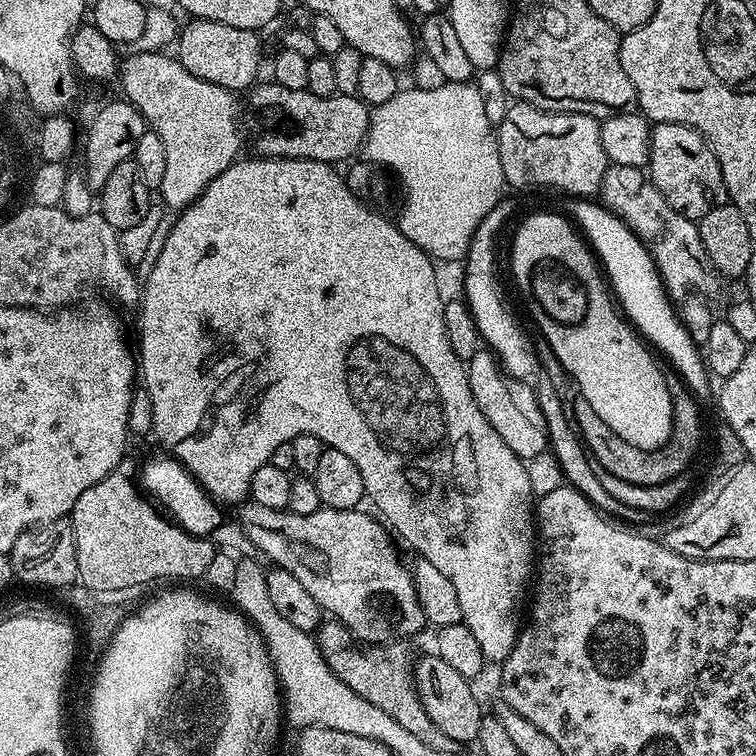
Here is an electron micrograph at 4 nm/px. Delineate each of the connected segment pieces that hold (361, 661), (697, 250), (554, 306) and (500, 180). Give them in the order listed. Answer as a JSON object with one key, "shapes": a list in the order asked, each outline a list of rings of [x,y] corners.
{"shapes":[[[[336,642],[332,648],[320,648],[320,652],[330,670],[334,670],[334,674],[338,674],[338,678],[342,678],[342,682],[346,682],[350,690],[354,690],[354,694],[366,698],[366,702],[374,702],[378,710],[390,714],[390,718],[394,718],[394,722],[398,722],[402,730],[414,734],[418,742],[426,742],[426,746],[442,750],[445,754],[461,751],[462,745],[454,738],[446,738],[446,734],[442,734],[442,730],[434,726],[430,714],[426,714],[420,695],[415,690],[414,656],[408,653],[408,648],[404,645],[407,643],[396,643],[400,644],[392,644],[389,648],[372,648],[369,652],[363,652],[360,648],[347,648],[344,642]]],[[[611,165],[598,196],[603,207],[615,214],[643,242],[660,271],[660,280],[669,297],[683,298],[697,290],[704,290],[700,288],[711,286],[714,271],[704,253],[697,221],[687,220],[685,216],[678,214],[678,210],[674,210],[674,206],[670,206],[652,185],[649,173],[644,168]]],[[[536,212],[533,216],[526,217],[521,222],[516,237],[512,240],[512,272],[516,275],[516,284],[520,287],[525,302],[528,303],[529,314],[536,319],[536,324],[540,327],[539,335],[550,346],[550,350],[554,350],[558,362],[562,362],[562,366],[568,371],[571,383],[578,389],[579,395],[584,396],[586,402],[590,402],[590,406],[594,406],[594,414],[598,414],[598,418],[602,418],[602,422],[606,422],[606,426],[610,426],[610,430],[614,430],[614,434],[618,438],[626,438],[626,442],[630,446],[638,446],[643,452],[655,452],[657,448],[662,448],[669,443],[672,439],[672,395],[667,389],[664,375],[660,372],[657,357],[649,351],[645,341],[633,331],[629,321],[618,311],[617,305],[610,295],[609,285],[598,267],[597,257],[594,255],[593,249],[586,243],[585,237],[574,227],[573,221],[568,218],[563,220],[556,212]]],[[[463,80],[457,84],[440,82],[437,88],[408,88],[405,92],[404,89],[398,90],[394,94],[394,98],[390,98],[390,102],[382,102],[371,109],[368,121],[368,139],[364,141],[363,155],[368,155],[365,157],[377,166],[383,166],[388,170],[393,168],[397,178],[404,183],[404,209],[400,212],[400,220],[398,219],[400,233],[406,238],[410,238],[410,242],[418,245],[436,262],[441,262],[440,260],[463,261],[468,254],[468,244],[474,238],[474,230],[478,230],[482,218],[486,218],[486,214],[490,214],[490,210],[494,210],[494,206],[500,203],[505,195],[506,181],[502,170],[502,158],[498,154],[496,145],[494,124],[493,121],[492,124],[488,121],[488,104],[484,101],[483,94],[474,85],[475,83]]]]}

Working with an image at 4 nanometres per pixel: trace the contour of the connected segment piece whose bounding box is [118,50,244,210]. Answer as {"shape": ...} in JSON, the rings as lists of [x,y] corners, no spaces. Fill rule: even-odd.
{"shape":[[[158,51],[150,53],[132,52],[123,57],[118,73],[118,84],[124,87],[123,95],[128,103],[133,104],[141,114],[144,115],[145,121],[150,125],[151,131],[158,134],[158,138],[162,138],[162,142],[166,146],[166,171],[162,177],[162,186],[158,189],[158,196],[165,200],[170,207],[175,210],[183,210],[189,208],[206,190],[206,186],[210,186],[210,182],[214,182],[214,178],[218,178],[218,174],[222,174],[231,164],[236,163],[241,155],[240,147],[244,144],[244,136],[240,133],[240,96],[229,90],[218,86],[214,82],[206,82],[206,78],[198,78],[198,74],[190,74],[190,70],[186,70],[186,66],[182,66],[182,62],[175,55],[167,56],[167,51]]]}

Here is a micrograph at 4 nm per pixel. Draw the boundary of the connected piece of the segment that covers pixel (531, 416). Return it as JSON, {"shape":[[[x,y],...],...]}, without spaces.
{"shape":[[[488,350],[474,354],[474,358],[466,362],[466,367],[470,394],[474,394],[474,402],[478,402],[478,410],[486,414],[486,422],[494,426],[498,438],[502,438],[502,442],[506,442],[506,446],[514,450],[518,459],[527,462],[537,454],[549,451],[548,427],[532,389],[513,380],[501,368],[500,361],[495,355]]]}

